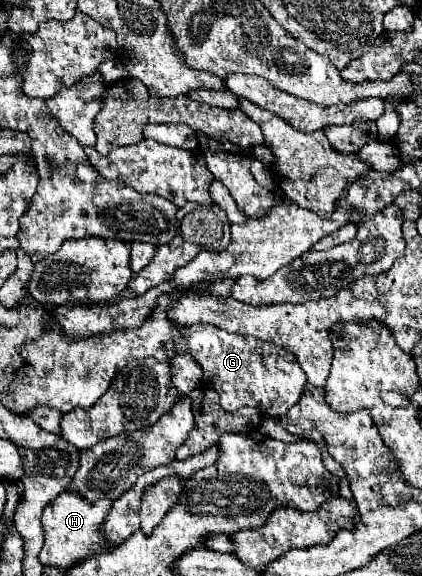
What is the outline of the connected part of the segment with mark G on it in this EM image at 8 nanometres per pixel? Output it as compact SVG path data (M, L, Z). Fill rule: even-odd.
M211 324L183 328L183 338L177 340L177 352L189 352L201 364L201 384L205 388L213 388L221 396L221 406L225 412L253 406L265 416L269 414L281 418L293 404L297 404L307 384L307 376L299 364L277 346L253 336L225 332Z

